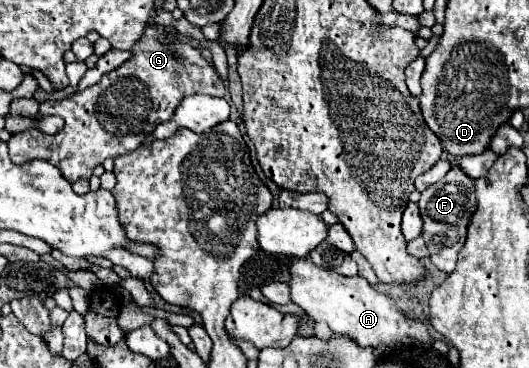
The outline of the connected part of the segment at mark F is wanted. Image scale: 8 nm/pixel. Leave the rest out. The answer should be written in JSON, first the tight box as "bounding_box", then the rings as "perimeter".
{"bounding_box":[420,167,476,273],"perimeter":[[[452,167],[452,171],[440,179],[436,185],[430,185],[420,197],[420,215],[424,221],[422,239],[430,249],[432,263],[446,273],[452,273],[458,261],[458,253],[466,243],[468,223],[476,211],[476,191],[474,179],[470,179],[460,167]]]}

